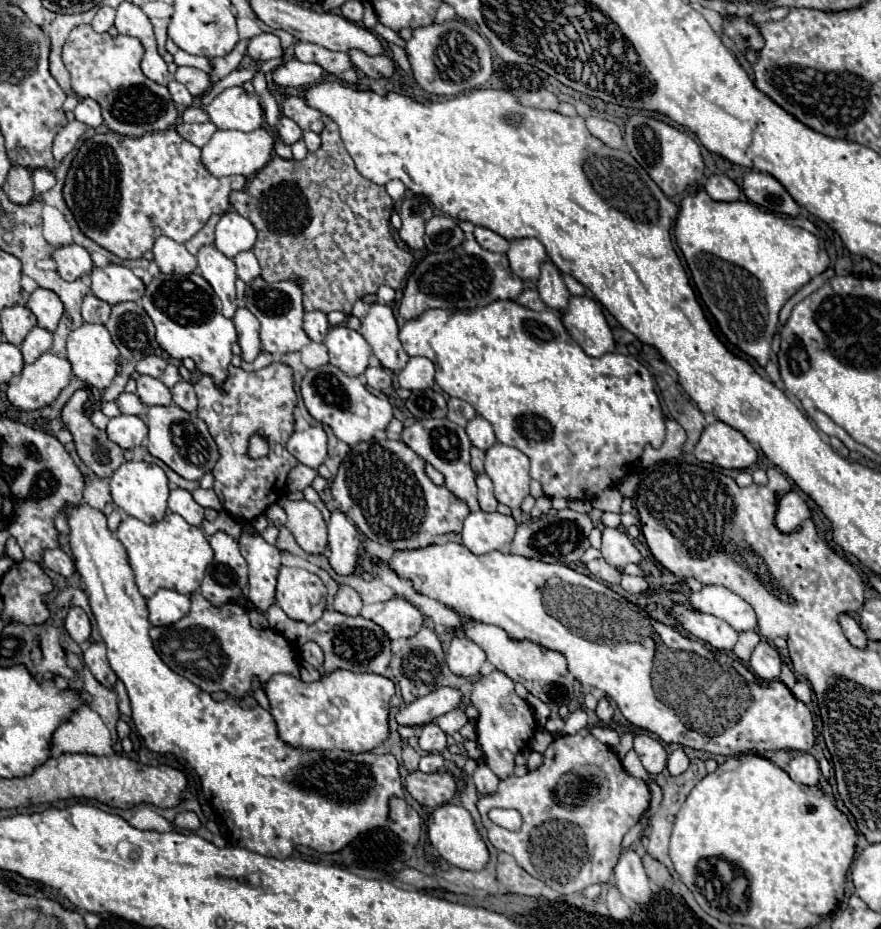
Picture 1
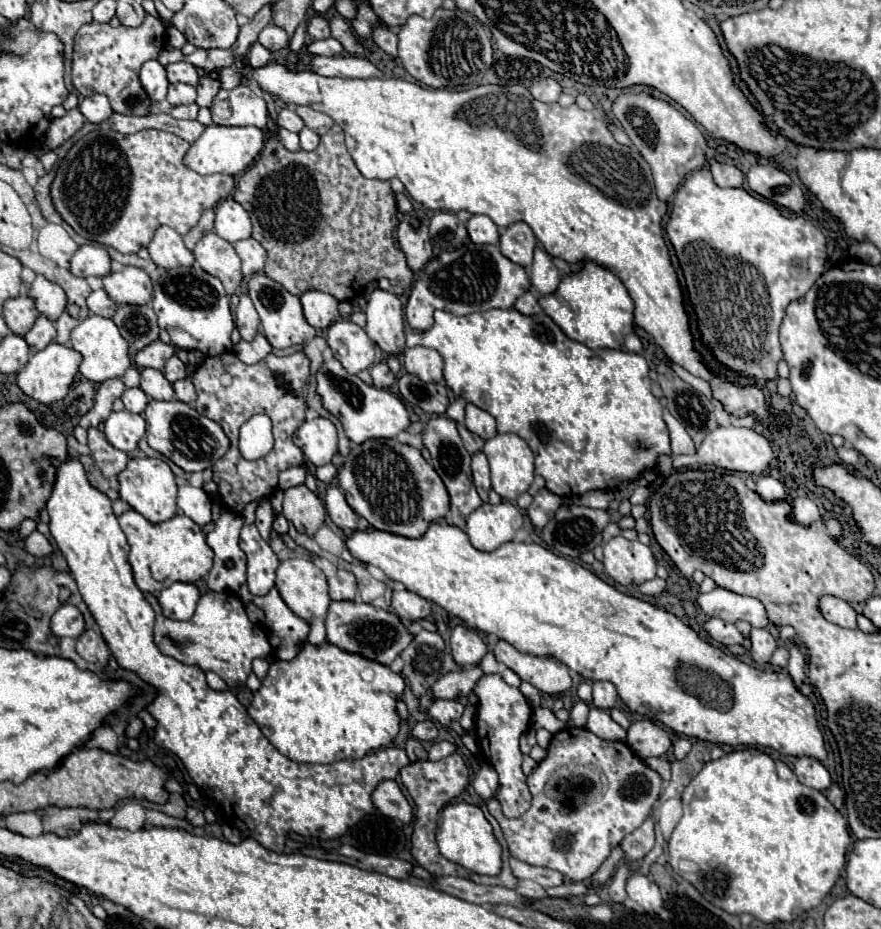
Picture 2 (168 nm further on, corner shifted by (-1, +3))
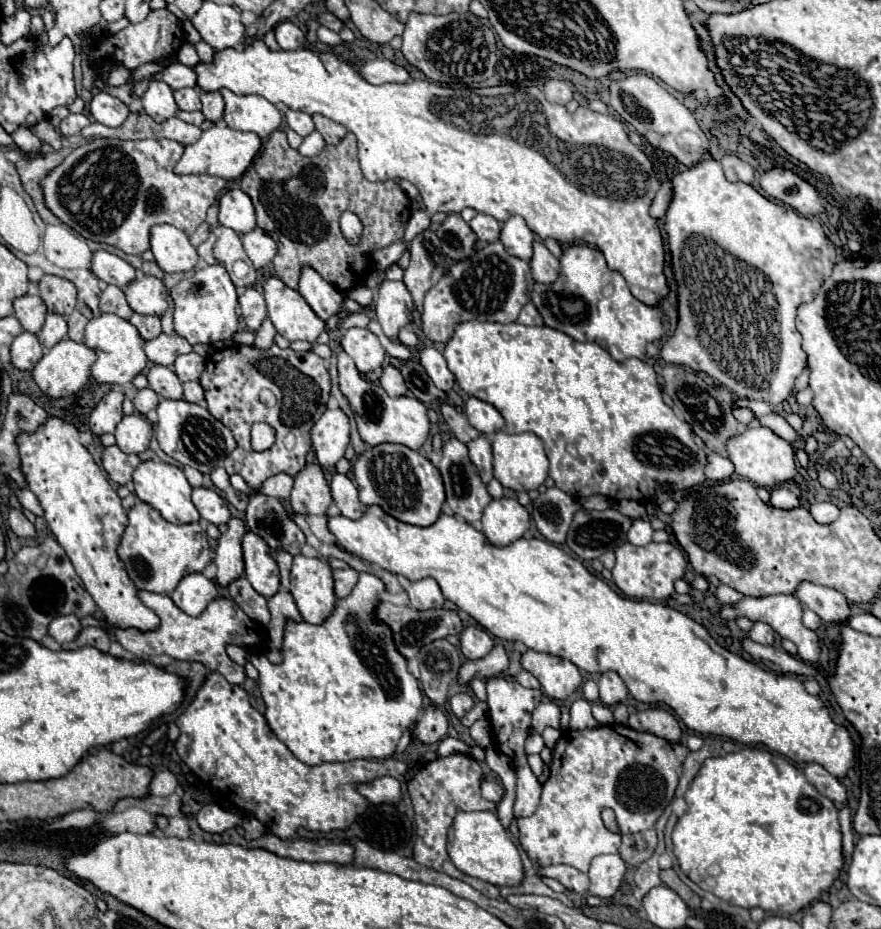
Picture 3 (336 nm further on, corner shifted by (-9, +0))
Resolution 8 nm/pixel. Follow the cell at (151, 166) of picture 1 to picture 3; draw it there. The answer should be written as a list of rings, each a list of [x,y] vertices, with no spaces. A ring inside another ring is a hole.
[[[95,138],[75,148],[39,182],[45,206],[83,238],[105,242],[125,254],[139,256],[149,250],[151,226],[171,224],[183,232],[193,232],[225,188],[225,180],[217,176],[173,174],[173,166],[183,154],[183,148],[183,144],[173,140],[125,142]]]

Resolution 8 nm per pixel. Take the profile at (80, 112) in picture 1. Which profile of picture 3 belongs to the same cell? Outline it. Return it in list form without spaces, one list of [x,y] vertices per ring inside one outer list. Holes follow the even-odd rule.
[[[107,92],[95,94],[89,104],[89,110],[97,122],[101,122],[109,128],[121,126],[125,122],[125,118],[129,116],[129,106]]]

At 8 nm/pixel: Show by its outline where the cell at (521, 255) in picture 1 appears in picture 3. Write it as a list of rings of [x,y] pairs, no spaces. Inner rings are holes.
[[[511,216],[503,222],[499,240],[503,242],[505,250],[521,260],[529,260],[533,254],[533,232],[527,228],[521,216]]]

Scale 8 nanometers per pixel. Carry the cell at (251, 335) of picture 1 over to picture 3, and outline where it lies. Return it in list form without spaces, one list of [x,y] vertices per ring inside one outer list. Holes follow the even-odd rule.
[[[247,288],[241,296],[239,296],[239,304],[243,310],[243,320],[249,326],[249,330],[259,330],[261,322],[267,316],[267,306],[263,300],[263,294],[257,292],[255,288]]]

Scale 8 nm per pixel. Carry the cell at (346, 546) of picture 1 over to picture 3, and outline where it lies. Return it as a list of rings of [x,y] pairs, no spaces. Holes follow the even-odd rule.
[[[339,472],[333,474],[333,478],[331,478],[331,494],[333,494],[333,500],[339,506],[341,514],[345,514],[347,518],[357,520],[357,518],[361,518],[361,514],[365,514],[367,506],[359,500],[357,486],[347,474],[339,474]]]

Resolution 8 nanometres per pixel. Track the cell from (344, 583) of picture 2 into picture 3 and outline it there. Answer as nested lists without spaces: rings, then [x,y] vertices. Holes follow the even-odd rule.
[[[353,568],[333,570],[333,580],[335,580],[335,596],[345,598],[357,584],[357,572]]]

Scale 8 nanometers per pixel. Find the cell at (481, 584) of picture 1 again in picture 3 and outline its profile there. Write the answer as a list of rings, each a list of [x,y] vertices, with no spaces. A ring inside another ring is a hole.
[[[369,506],[359,520],[341,514],[327,516],[327,528],[341,548],[367,562],[409,580],[421,580],[425,576],[435,578],[447,600],[455,602],[459,610],[471,614],[485,630],[501,640],[523,642],[535,652],[569,658],[577,668],[591,674],[615,670],[635,700],[669,706],[679,714],[687,728],[695,732],[725,736],[741,744],[763,744],[795,764],[821,764],[841,780],[855,764],[855,742],[849,730],[835,724],[827,706],[817,696],[811,696],[799,680],[767,672],[725,650],[701,624],[669,606],[619,596],[579,560],[571,558],[549,540],[519,538],[509,546],[493,546],[483,532],[475,530],[463,518],[441,514],[435,524],[421,528],[389,516],[381,506]]]

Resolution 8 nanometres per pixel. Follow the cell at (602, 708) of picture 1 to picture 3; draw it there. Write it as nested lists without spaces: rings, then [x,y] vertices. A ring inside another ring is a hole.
[[[609,670],[609,672],[603,672],[599,678],[599,696],[605,706],[615,706],[615,704],[623,702],[629,696],[629,692],[627,692],[627,686],[621,680],[621,676],[617,672]]]

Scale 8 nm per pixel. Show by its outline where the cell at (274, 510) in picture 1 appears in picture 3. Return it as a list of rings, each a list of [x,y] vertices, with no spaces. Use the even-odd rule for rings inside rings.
[[[265,494],[249,498],[249,506],[245,510],[245,526],[249,532],[261,536],[267,542],[271,554],[285,550],[291,556],[297,556],[305,544],[301,528],[293,522],[293,518],[289,518],[283,504],[277,498]]]

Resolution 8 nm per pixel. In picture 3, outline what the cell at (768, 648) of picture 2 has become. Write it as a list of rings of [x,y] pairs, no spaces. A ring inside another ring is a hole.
[[[755,622],[753,628],[749,630],[749,638],[753,642],[759,642],[759,644],[773,644],[775,630],[769,624],[765,624],[765,622]]]

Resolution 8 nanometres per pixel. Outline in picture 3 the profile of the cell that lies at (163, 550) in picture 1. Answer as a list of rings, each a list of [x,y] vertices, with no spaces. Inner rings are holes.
[[[147,502],[137,504],[127,512],[127,526],[121,536],[117,554],[123,560],[127,574],[137,590],[149,590],[159,594],[171,594],[177,582],[191,572],[203,572],[211,560],[207,534],[199,522],[193,524],[171,524]]]

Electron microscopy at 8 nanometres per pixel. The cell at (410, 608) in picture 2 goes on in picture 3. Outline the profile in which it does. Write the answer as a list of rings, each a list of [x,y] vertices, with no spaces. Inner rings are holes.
[[[423,578],[411,584],[411,588],[407,590],[411,606],[415,610],[429,610],[429,608],[437,608],[443,606],[445,598],[441,594],[439,584],[433,578]]]

